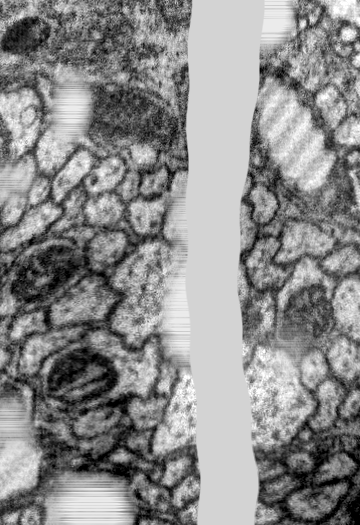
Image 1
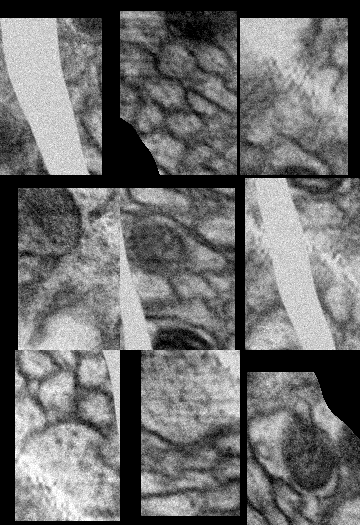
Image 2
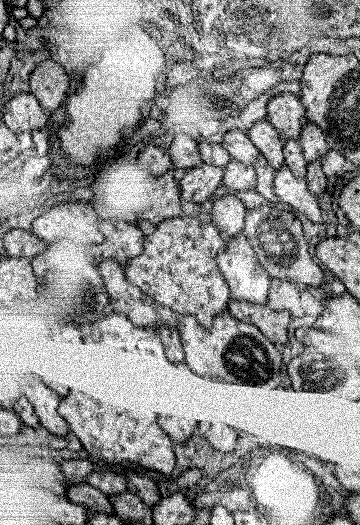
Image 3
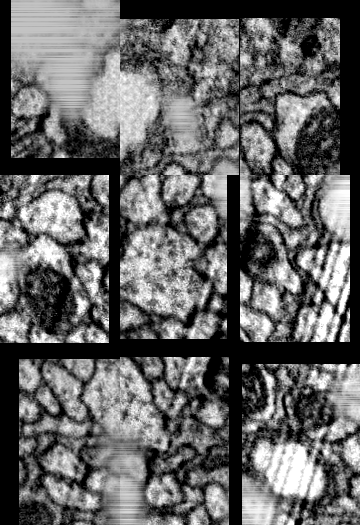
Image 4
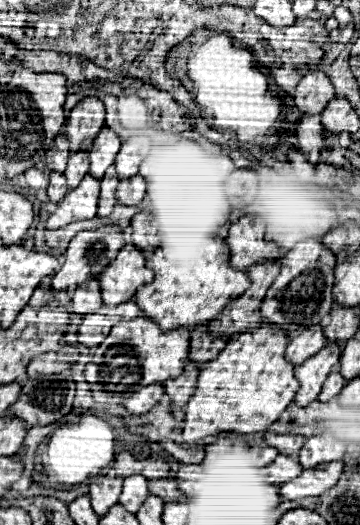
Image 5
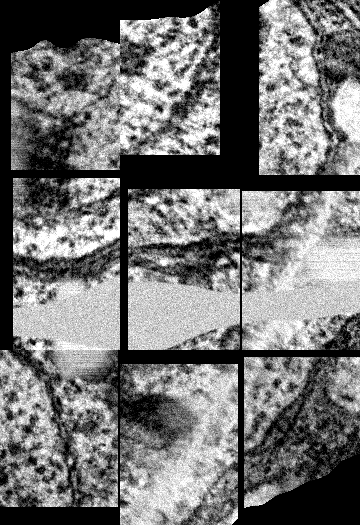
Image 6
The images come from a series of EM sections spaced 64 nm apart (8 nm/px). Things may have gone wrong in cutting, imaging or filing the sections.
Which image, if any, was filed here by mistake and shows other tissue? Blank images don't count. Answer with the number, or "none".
6

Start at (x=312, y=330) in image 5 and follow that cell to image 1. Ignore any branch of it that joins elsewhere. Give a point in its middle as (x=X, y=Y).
(x=315, y=367)

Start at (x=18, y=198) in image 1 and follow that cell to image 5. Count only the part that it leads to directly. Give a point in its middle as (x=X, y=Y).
(x=57, y=190)

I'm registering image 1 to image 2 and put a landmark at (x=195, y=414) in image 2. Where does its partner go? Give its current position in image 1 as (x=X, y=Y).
(x=258, y=422)

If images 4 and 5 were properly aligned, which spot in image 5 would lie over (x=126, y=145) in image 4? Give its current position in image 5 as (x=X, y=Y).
(x=232, y=127)

